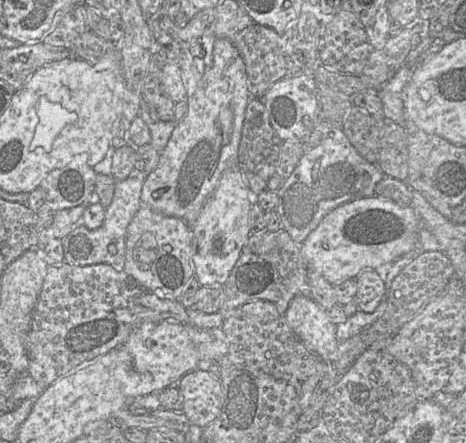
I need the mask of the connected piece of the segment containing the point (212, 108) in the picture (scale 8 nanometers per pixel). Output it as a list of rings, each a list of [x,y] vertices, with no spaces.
[[[226,38],[216,39],[213,65],[205,68],[204,72],[195,67],[194,57],[186,49],[181,49],[179,65],[187,90],[188,110],[177,122],[156,167],[146,177],[141,191],[141,202],[163,215],[181,218],[192,225],[222,174],[236,164],[245,112],[252,96],[244,60],[233,43]]]

